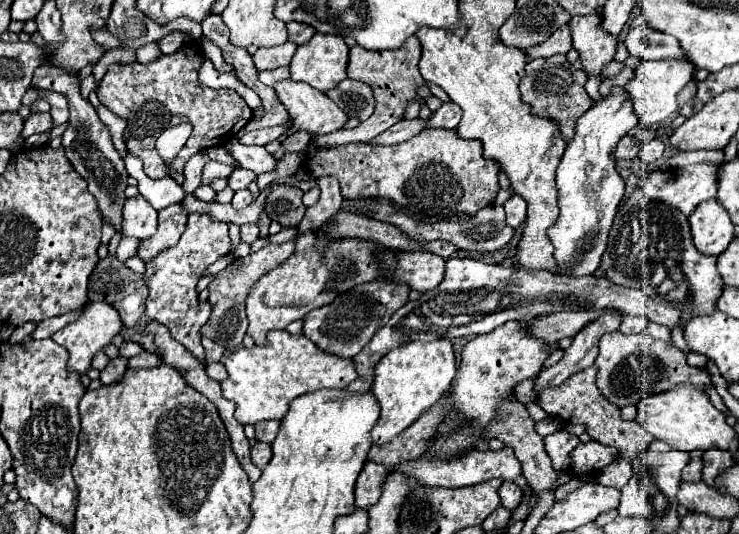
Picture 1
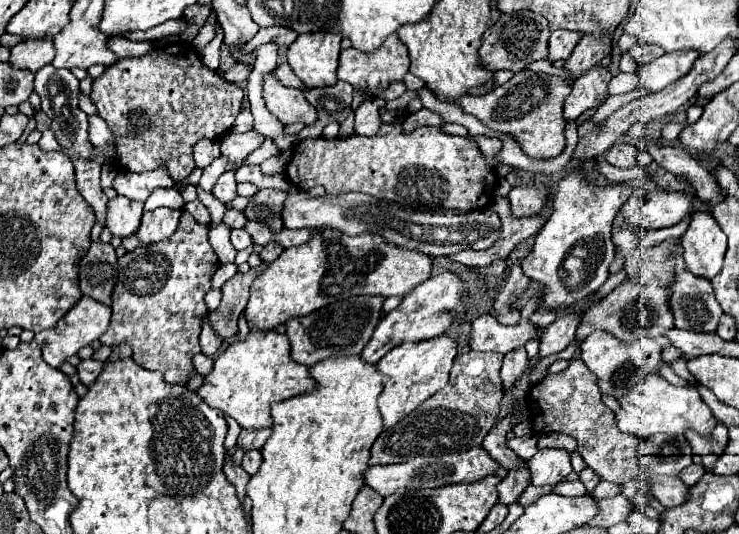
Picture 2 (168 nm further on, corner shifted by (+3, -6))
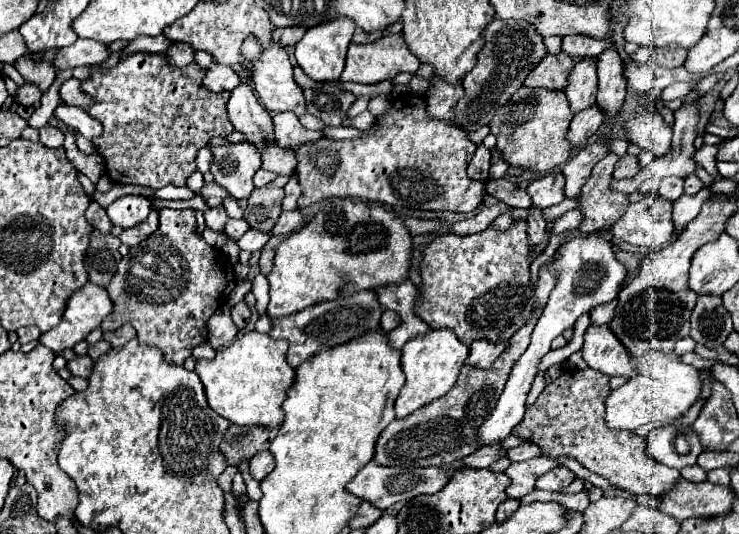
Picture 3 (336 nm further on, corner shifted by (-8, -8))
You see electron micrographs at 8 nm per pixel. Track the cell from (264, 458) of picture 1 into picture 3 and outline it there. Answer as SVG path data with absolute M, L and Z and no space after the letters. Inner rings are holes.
M261 451L257 453L251 461L249 461L249 469L251 469L251 477L257 479L257 481L263 481L269 471L275 467L275 459L269 451Z

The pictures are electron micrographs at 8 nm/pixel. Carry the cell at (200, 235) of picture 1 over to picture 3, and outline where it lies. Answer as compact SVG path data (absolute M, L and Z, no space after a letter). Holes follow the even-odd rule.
M161 209L159 211L159 229L149 235L143 243L129 249L129 253L119 261L117 271L107 285L109 297L113 301L113 311L107 321L101 323L103 331L121 327L131 323L137 331L141 343L157 345L163 351L165 361L183 365L195 345L207 341L207 319L221 307L236 286L233 271L227 271L227 261L217 257L217 251L205 243L205 239L197 233L195 211L175 211L175 209Z

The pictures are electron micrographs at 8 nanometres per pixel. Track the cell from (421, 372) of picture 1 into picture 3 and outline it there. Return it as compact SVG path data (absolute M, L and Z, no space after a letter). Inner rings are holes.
M435 329L429 335L419 335L409 339L403 345L403 357L401 357L401 367L403 373L407 377L397 401L395 401L395 415L407 417L411 415L415 409L439 399L441 395L445 395L457 381L459 369L463 367L463 361L469 355L469 347L463 345L453 331L447 329Z

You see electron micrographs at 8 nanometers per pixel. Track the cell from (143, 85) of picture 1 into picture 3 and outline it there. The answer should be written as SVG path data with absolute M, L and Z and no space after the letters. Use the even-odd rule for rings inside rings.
M131 53L121 59L115 67L103 69L101 65L89 67L91 77L81 83L81 89L91 95L93 105L87 113L103 125L103 133L91 139L97 153L105 159L107 175L113 183L121 185L143 185L151 189L161 189L165 185L185 185L187 177L197 171L195 155L211 137L225 137L233 133L227 119L227 99L229 93L211 93L201 85L205 71L195 65L195 61L183 69L167 65L163 55L153 53Z

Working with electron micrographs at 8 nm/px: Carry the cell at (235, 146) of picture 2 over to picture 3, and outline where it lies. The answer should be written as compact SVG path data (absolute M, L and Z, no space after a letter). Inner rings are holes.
M229 143L213 147L211 173L233 199L247 199L253 191L253 175L261 169L261 155L249 143Z

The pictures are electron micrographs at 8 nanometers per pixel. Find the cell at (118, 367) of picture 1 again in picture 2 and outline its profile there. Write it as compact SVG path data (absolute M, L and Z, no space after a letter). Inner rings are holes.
M88 359L88 361L82 361L76 369L78 369L78 377L84 385L92 385L96 381L96 377L102 373L102 367L104 363L96 361L96 359Z

